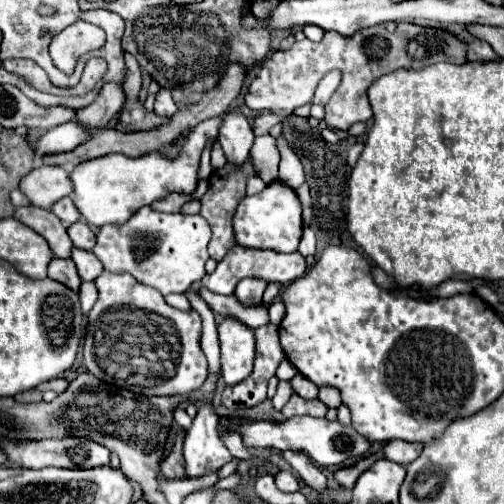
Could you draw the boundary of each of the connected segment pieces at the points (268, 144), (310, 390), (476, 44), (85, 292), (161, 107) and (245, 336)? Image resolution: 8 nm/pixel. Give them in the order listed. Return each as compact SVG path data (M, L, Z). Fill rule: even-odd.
M260 135L256 137L252 149L250 149L250 159L254 163L256 173L266 181L272 183L278 179L278 163L280 163L280 155L274 143L272 135Z
M298 373L290 383L292 383L292 389L294 389L296 393L300 393L300 397L306 397L306 399L318 397L318 387L316 387L310 379L306 379L304 375Z
M474 39L468 43L468 61L500 61L500 57L494 55L488 43Z
M82 283L80 285L80 305L82 305L82 313L88 315L88 311L94 307L96 303L96 297L98 297L98 291L94 287L94 283Z
M158 91L156 95L156 103L154 103L154 111L162 117L172 117L178 109L176 109L176 103L170 95L170 91Z
M228 317L218 325L218 339L222 351L222 379L226 385L236 385L252 371L254 333L244 323Z

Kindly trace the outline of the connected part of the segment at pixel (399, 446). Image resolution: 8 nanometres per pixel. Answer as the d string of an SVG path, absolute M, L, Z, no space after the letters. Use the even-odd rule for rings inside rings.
M390 441L384 445L384 457L388 461L400 463L400 465L408 465L414 459L418 459L418 455L422 453L422 443L406 443L406 441Z

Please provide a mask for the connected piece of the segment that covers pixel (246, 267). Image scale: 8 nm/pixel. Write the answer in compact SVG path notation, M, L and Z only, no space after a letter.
M234 245L226 257L218 263L216 271L212 275L208 275L206 287L214 293L220 295L234 295L234 287L238 285L238 281L246 279L246 277L256 277L256 279L264 279L266 283L280 283L280 285L288 285L292 281L296 281L302 273L306 271L306 261L304 257L294 251L294 253L278 253L278 251L258 251L258 249L244 249Z

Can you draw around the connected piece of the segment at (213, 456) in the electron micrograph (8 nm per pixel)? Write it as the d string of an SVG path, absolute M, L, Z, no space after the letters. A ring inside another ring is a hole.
M204 399L184 439L186 473L190 477L200 477L200 475L218 471L232 459L230 451L224 447L224 443L216 435L218 419L220 417L216 415L212 401Z

